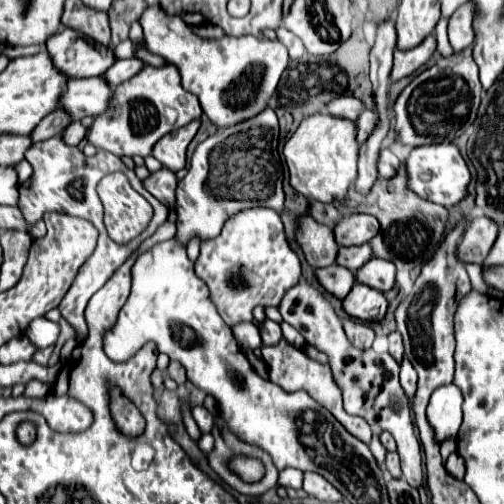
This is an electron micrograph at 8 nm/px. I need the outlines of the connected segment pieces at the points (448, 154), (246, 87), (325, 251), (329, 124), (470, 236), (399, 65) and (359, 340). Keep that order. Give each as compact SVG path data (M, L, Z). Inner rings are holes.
M453 143L413 147L409 157L405 159L405 171L407 171L407 187L413 193L443 207L459 203L467 195L467 185L471 181L469 167Z
M159 5L147 7L139 23L143 27L145 47L179 67L183 87L199 97L203 113L221 129L259 115L277 89L281 73L287 69L287 49L279 41L251 35L201 39L181 17L167 17Z
M303 215L297 219L295 239L311 267L329 267L335 263L335 253L339 245L327 225L317 223L311 215Z
M317 113L303 119L283 147L291 187L307 199L323 203L331 203L333 199L341 201L347 195L349 185L357 179L357 151L359 145L355 141L353 121L337 119L327 113Z
M475 217L467 225L457 245L459 261L481 265L491 249L491 243L495 243L495 237L497 237L497 225L487 221L487 217Z
M433 33L429 37L425 37L423 43L419 43L417 47L413 47L409 51L397 49L393 71L391 71L391 81L399 81L399 79L411 75L413 71L417 71L421 65L425 65L431 59L435 49L437 49L437 41L435 41Z
M347 317L347 319L343 319L343 329L345 329L349 341L351 341L357 349L369 349L369 347L371 347L373 337L375 337L375 331L373 331L367 323L363 323L363 321L359 321L359 319Z

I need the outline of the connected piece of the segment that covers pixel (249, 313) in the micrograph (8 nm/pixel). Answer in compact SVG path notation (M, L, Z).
M253 207L229 217L215 239L201 243L195 273L207 283L223 321L233 327L243 321L253 321L253 309L257 305L267 307L267 297L269 305L277 307L285 291L297 285L301 263L285 239L279 213L267 207Z

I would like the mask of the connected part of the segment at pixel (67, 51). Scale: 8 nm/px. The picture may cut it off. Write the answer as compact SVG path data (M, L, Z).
M63 29L49 37L47 53L55 69L65 77L99 77L115 63L113 49L103 49L103 45L87 41L73 29Z

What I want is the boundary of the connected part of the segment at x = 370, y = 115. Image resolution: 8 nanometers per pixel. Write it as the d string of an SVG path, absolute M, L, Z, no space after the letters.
M365 109L359 117L357 117L357 141L359 143L363 143L367 137L369 137L369 133L373 131L373 127L375 127L375 111L369 111L369 109Z

